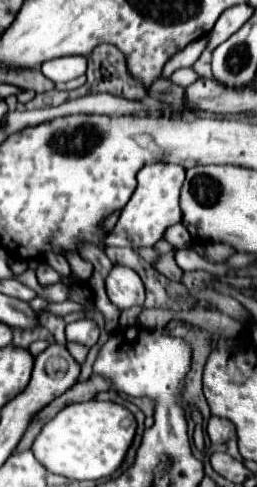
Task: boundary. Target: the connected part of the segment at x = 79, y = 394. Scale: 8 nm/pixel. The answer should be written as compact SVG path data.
M92 375L88 381L78 381L76 385L72 385L66 393L62 393L58 399L54 399L50 405L46 405L44 411L40 411L34 417L34 423L30 423L30 431L26 431L26 435L22 437L22 443L16 447L16 451L22 451L22 447L30 447L32 441L36 439L36 435L40 433L40 429L58 413L62 411L66 405L70 403L78 403L78 401L88 401L92 399L98 391L106 391L106 383L102 383L102 379L98 379L98 375Z

